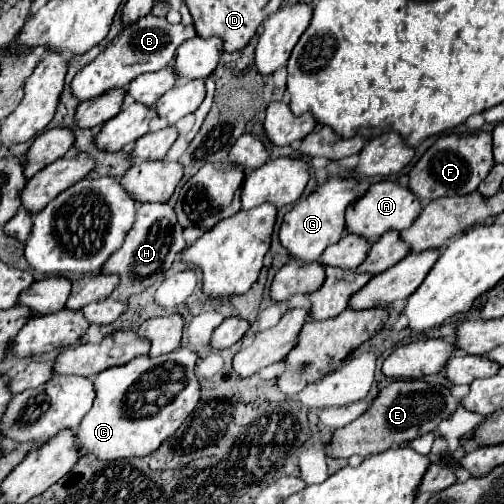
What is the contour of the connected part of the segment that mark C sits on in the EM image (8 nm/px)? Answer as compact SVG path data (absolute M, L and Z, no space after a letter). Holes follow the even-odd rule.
M178 347L176 351L160 357L136 357L128 361L128 365L118 365L106 369L96 375L94 379L94 405L88 415L82 419L80 427L76 429L76 449L84 455L92 455L98 461L114 461L114 459L128 459L128 457L146 457L156 451L168 437L176 433L176 429L184 423L184 419L194 411L200 385L194 375L194 363L198 355L188 347ZM162 389L168 389L162 393ZM128 393L152 393L164 395L170 399L160 411L152 417L132 419L126 413L126 395Z

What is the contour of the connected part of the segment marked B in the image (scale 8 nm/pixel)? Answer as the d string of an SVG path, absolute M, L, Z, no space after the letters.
M146 15L134 25L128 25L122 29L118 41L110 43L104 53L100 53L90 65L86 65L70 83L72 95L78 101L88 101L94 97L104 95L110 89L126 87L132 79L136 79L140 73L146 71L158 71L166 67L174 59L174 51L178 45L190 37L194 37L194 27L182 27L182 25L172 25L162 17L152 17Z

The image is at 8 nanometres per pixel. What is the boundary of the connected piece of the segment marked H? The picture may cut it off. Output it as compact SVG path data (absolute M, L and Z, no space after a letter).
M144 203L136 209L136 221L130 229L130 233L124 239L124 245L112 253L112 257L104 263L102 271L110 275L118 275L120 283L112 297L116 301L128 301L132 295L142 293L150 285L158 283L164 273L172 267L176 255L186 247L186 241L182 237L182 227L176 219L176 213L166 203Z

